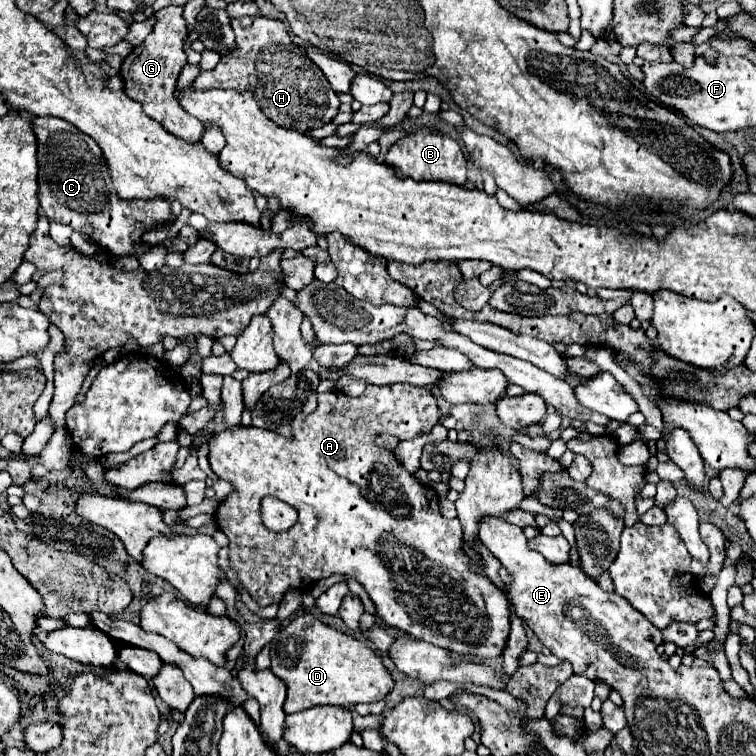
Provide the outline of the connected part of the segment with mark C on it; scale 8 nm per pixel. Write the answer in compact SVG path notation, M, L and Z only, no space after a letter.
M37 116L33 118L33 132L39 144L39 204L49 220L71 226L117 258L135 254L143 244L145 230L163 230L173 224L171 202L163 196L153 200L119 198L99 144L73 124Z

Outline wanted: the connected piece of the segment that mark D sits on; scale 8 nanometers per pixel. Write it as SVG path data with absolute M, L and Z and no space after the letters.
M309 612L293 618L271 640L271 672L287 684L287 700L285 700L287 714L301 712L305 708L313 708L319 704L353 706L359 702L375 702L375 700L385 698L387 692L393 688L393 678L381 664L381 658L359 636L357 638L347 636L347 634L319 622Z

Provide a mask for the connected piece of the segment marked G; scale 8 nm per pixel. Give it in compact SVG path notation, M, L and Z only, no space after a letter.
M169 6L159 10L157 24L153 26L151 34L143 40L143 44L135 46L133 52L123 60L121 66L121 76L125 82L125 94L137 102L143 104L143 110L153 116L157 122L163 124L163 128L191 144L197 144L203 134L203 124L197 122L193 116L189 116L179 100L175 98L177 78L187 64L187 54L185 54L185 40L189 38L187 24L184 18L181 18L183 6Z

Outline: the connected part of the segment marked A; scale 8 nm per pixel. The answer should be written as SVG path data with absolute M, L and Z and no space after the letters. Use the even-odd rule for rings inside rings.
M369 384L365 394L361 394L359 398L351 398L351 396L347 396L343 392L325 392L325 394L317 396L317 402L319 402L319 406L317 406L317 410L313 414L299 414L299 418L293 418L293 422L291 422L293 436L291 438L285 438L285 436L281 436L281 434L277 434L273 430L265 430L265 428L257 428L257 426L235 426L235 428L227 428L227 430L223 430L219 434L213 434L209 438L209 464L211 464L211 470L221 480L227 480L233 486L231 494L219 504L217 512L215 512L215 520L217 520L219 530L223 530L227 534L227 538L229 538L229 562L231 562L231 568L237 574L241 586L251 594L251 598L259 606L269 606L269 604L281 602L283 594L289 588L299 588L301 586L299 590L305 590L303 586L309 586L309 584L313 584L313 582L317 582L321 578L327 578L331 574L347 574L349 578L355 578L367 590L369 598L373 600L373 604L377 608L377 614L381 616L381 620L385 624L405 630L415 640L431 642L431 644L441 646L441 648L445 648L449 652L455 652L455 654L499 656L503 652L505 640L509 636L509 614L511 614L509 598L479 568L471 568L467 564L467 556L461 550L461 546L463 546L461 524L459 524L457 518L447 520L447 518L441 516L439 498L437 498L435 490L431 486L419 484L419 480L413 474L405 472L403 466L397 462L393 452L379 450L373 444L373 440L375 440L375 436L379 432L389 432L391 436L397 436L399 440L409 440L409 438L429 434L431 428L437 424L437 420L441 416L437 400L431 394L431 390L419 388L419 386L413 386L413 384L389 384L389 386L373 386L373 384ZM267 494L287 502L289 506L293 506L299 512L297 524L293 528L273 534L263 526L259 506L261 506L261 498L267 496Z

